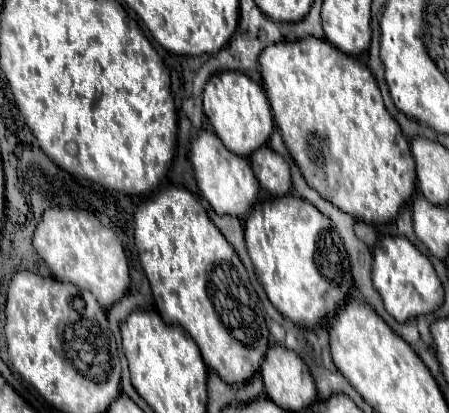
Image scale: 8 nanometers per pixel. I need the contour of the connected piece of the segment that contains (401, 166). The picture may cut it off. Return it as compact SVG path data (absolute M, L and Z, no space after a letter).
M317 37L273 43L259 57L259 67L267 99L273 105L273 119L307 185L355 219L373 225L393 221L401 205L415 193L415 163L409 151L409 139L385 109L381 91L369 67L357 57L341 53L325 39Z

